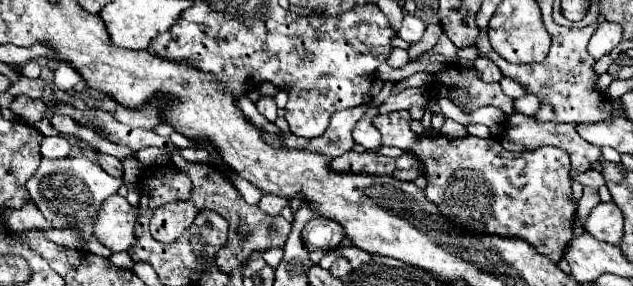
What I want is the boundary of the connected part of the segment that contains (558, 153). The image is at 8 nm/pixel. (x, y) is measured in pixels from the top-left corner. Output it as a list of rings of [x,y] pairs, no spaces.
[[[407,110],[379,114],[373,119],[374,126],[382,134],[382,145],[395,146],[412,154],[422,162],[424,176],[428,180],[426,198],[438,206],[438,210],[458,228],[468,232],[482,232],[494,236],[522,238],[536,248],[536,252],[548,256],[554,264],[560,262],[564,248],[574,236],[574,216],[578,210],[578,202],[572,194],[570,182],[570,158],[564,150],[556,146],[542,146],[538,150],[528,152],[508,152],[494,138],[480,140],[476,136],[466,138],[444,138],[444,136],[422,136],[416,138],[410,130],[410,114]]]

